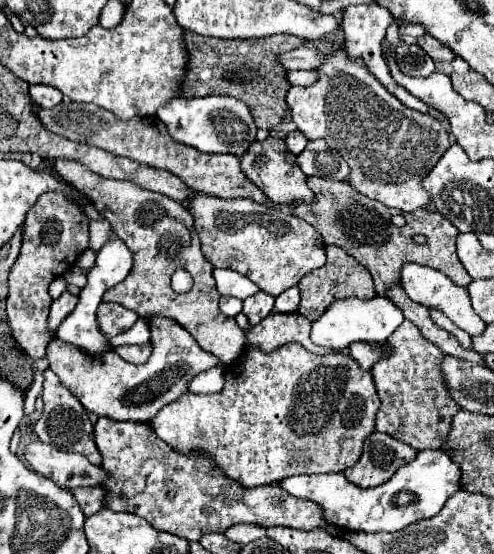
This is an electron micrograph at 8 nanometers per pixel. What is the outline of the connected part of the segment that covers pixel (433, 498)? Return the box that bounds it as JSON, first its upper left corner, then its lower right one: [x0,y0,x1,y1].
[279,449,461,531]

